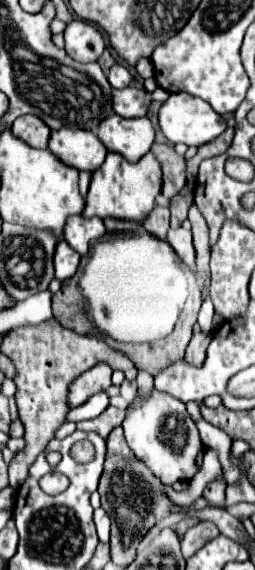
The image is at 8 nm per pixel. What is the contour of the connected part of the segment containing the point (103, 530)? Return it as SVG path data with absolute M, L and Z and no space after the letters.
M104 509L94 511L94 525L96 525L96 531L98 531L98 539L106 543L110 539L110 517L106 515Z

